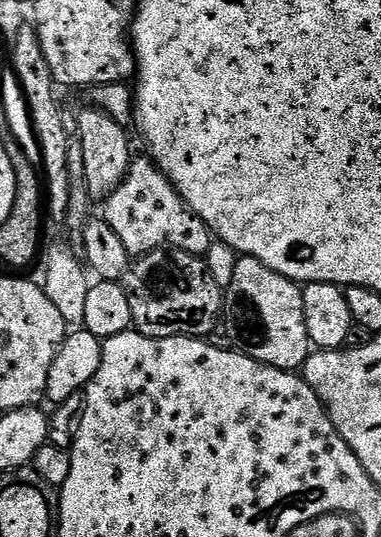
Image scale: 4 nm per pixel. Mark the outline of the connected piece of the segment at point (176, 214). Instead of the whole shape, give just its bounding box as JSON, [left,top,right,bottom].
[104,159,212,258]

